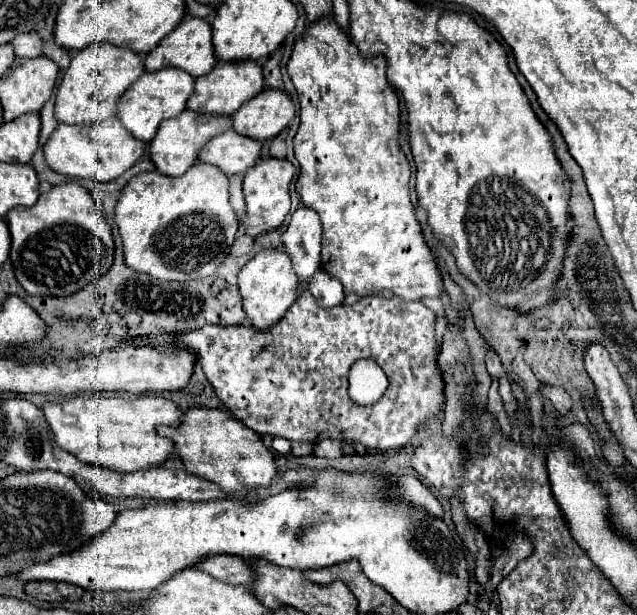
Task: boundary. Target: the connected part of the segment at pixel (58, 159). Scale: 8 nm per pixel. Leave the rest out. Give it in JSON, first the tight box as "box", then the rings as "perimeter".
{"box":[45,117,147,181],"perimeter":[[[117,117],[85,125],[85,127],[73,127],[59,123],[57,129],[51,133],[49,141],[45,143],[45,161],[47,165],[61,175],[67,177],[83,177],[93,181],[113,181],[121,177],[125,171],[129,171],[145,153],[147,145],[139,139],[133,139],[125,127],[121,127],[121,121]]]}

